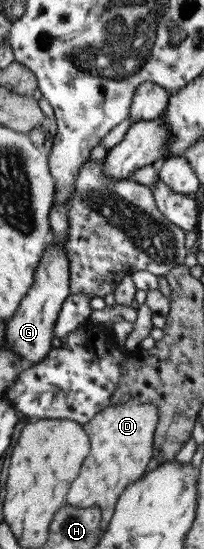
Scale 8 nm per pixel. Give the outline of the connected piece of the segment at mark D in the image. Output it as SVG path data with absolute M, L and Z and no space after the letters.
M126 401L124 405L106 407L83 424L90 438L91 450L83 461L78 479L70 487L67 503L76 507L97 505L101 509L100 527L105 530L124 488L140 479L153 465L153 441L158 422L156 405Z

